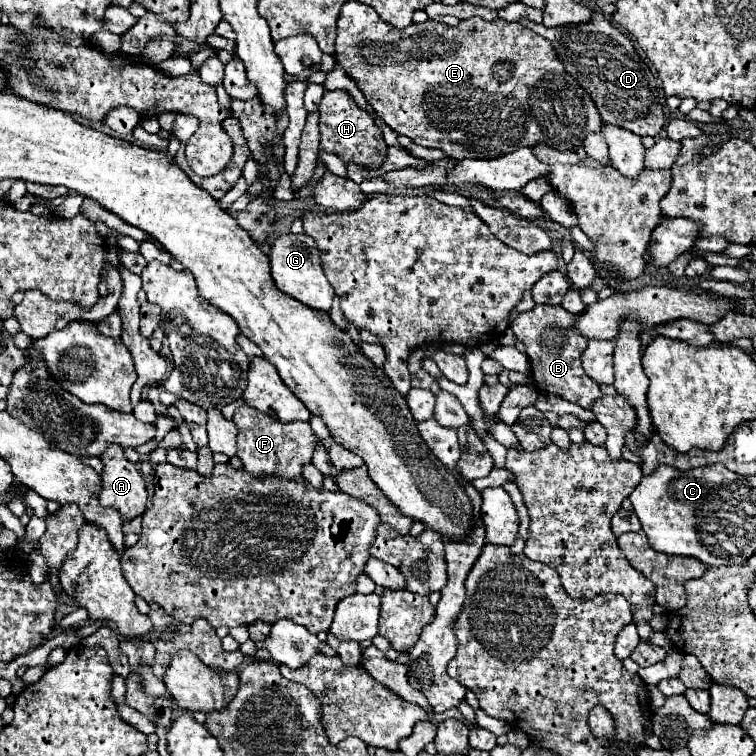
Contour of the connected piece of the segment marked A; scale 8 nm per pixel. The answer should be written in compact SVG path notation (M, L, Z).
M109 445L101 453L101 489L97 491L103 507L117 507L123 519L143 515L147 489L141 471L131 463L119 445Z

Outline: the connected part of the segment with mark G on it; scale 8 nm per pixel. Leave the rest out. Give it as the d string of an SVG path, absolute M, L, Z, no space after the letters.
M293 233L281 235L273 243L269 257L271 257L273 281L275 281L275 285L283 293L291 295L293 299L299 299L301 303L309 305L311 309L319 309L319 311L329 311L331 309L335 291L333 291L331 283L327 281L327 277L323 273L321 253L319 253L313 237L309 237L307 233L301 233L301 235L293 235Z

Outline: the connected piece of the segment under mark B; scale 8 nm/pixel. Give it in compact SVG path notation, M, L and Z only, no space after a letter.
M535 305L531 311L519 313L511 321L511 329L527 349L531 363L531 377L539 391L563 397L585 409L591 409L593 401L601 397L599 385L587 377L581 367L581 353L587 347L587 339L577 333L575 315L567 313L561 305Z

